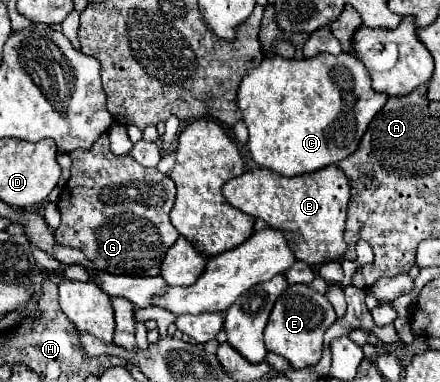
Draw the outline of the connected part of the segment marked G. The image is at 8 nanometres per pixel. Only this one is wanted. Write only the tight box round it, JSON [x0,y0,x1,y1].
[55,134,179,276]

